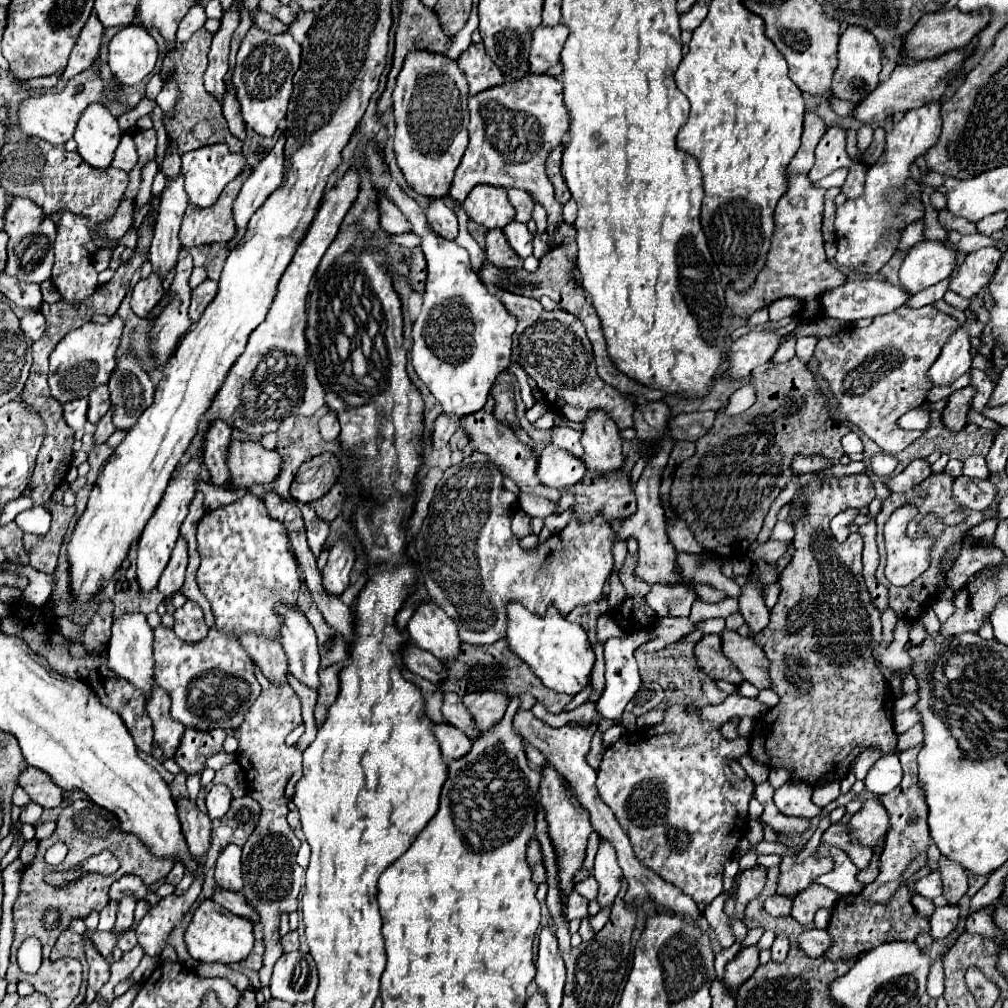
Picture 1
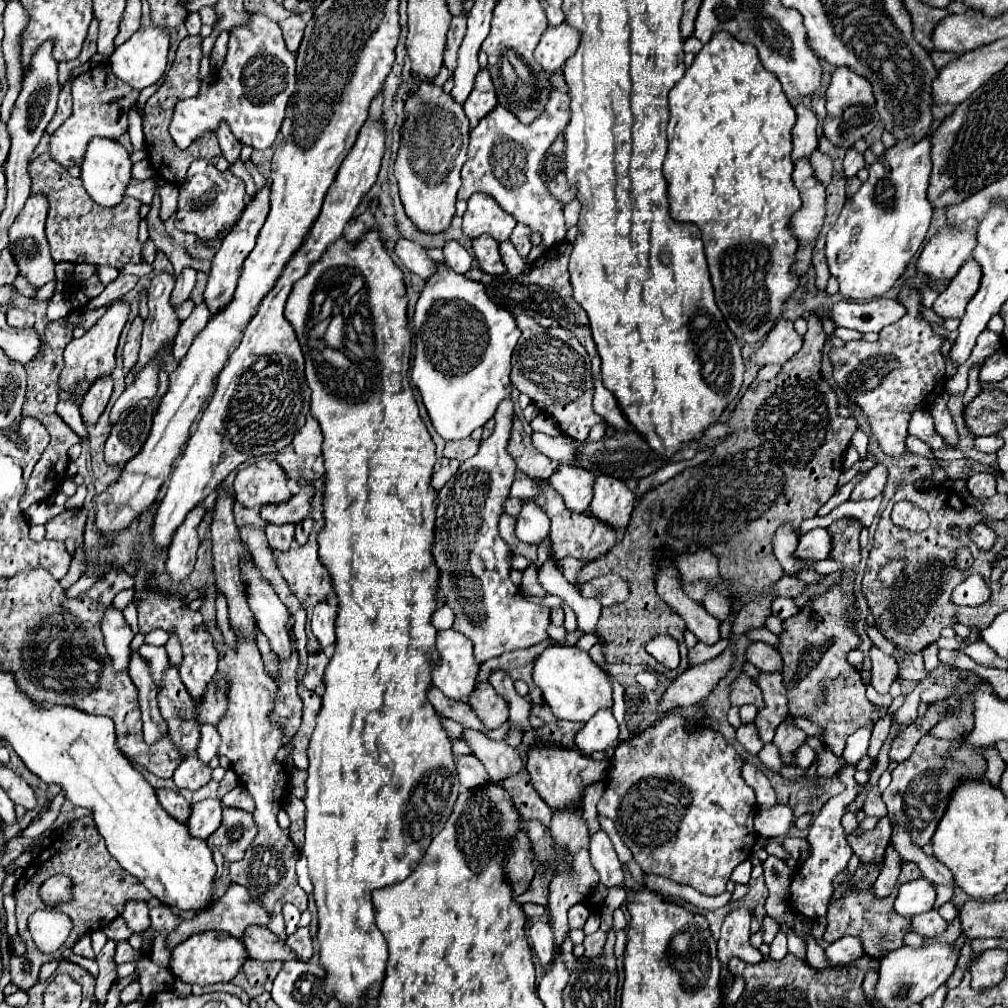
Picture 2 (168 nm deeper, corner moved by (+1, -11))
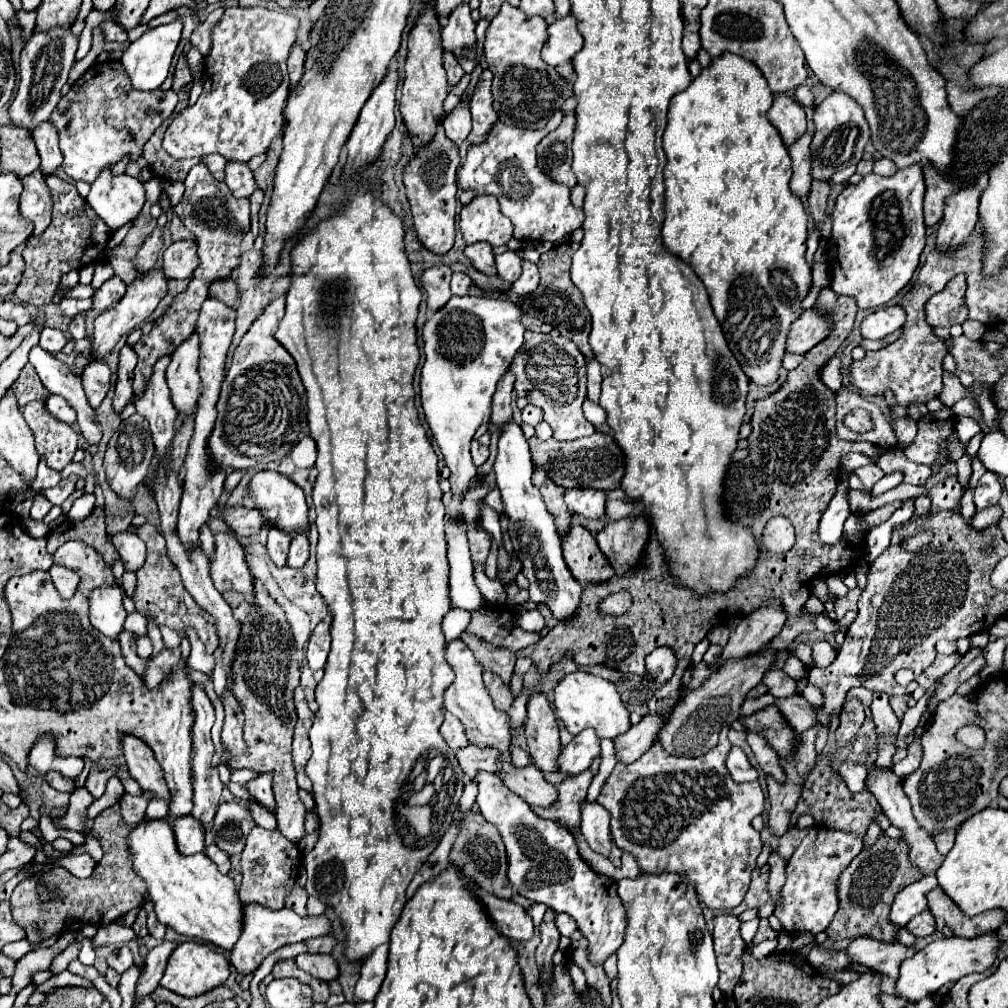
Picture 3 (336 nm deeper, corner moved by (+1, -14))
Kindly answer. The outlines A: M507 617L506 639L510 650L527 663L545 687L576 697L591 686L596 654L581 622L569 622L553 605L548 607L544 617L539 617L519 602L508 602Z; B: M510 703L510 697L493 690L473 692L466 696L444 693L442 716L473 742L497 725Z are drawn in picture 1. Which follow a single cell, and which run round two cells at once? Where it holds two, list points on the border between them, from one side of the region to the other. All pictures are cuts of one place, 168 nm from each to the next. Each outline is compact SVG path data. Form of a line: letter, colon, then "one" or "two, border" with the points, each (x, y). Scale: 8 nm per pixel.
A: one
B: two, border (462, 697), (463, 705), (471, 714), (475, 726), (485, 731)

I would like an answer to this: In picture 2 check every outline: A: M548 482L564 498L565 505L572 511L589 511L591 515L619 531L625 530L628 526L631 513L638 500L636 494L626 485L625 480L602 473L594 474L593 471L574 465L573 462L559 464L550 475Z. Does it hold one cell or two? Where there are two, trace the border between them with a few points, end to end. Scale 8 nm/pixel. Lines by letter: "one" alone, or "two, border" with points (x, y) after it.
A: two, border (595, 474), (592, 492), (588, 510)

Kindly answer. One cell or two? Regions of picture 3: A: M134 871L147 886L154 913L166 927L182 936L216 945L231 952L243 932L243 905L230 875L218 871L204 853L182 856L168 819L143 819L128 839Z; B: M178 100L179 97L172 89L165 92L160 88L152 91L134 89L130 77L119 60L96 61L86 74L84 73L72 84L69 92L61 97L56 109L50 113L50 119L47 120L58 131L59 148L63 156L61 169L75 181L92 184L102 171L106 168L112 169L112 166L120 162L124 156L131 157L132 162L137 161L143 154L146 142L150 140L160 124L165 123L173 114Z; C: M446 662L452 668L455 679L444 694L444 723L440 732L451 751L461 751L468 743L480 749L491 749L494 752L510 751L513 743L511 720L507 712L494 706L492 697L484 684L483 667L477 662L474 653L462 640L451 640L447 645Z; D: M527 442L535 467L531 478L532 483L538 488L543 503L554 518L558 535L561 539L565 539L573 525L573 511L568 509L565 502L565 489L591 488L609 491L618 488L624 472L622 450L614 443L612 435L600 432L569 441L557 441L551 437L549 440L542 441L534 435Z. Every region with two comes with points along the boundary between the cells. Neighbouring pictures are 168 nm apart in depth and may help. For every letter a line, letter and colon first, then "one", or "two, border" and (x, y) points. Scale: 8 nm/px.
A: one
B: one
C: two, border (445, 711), (452, 714), (462, 724), (463, 732), (468, 742)
D: two, border (535, 468), (540, 467), (555, 484), (564, 489)

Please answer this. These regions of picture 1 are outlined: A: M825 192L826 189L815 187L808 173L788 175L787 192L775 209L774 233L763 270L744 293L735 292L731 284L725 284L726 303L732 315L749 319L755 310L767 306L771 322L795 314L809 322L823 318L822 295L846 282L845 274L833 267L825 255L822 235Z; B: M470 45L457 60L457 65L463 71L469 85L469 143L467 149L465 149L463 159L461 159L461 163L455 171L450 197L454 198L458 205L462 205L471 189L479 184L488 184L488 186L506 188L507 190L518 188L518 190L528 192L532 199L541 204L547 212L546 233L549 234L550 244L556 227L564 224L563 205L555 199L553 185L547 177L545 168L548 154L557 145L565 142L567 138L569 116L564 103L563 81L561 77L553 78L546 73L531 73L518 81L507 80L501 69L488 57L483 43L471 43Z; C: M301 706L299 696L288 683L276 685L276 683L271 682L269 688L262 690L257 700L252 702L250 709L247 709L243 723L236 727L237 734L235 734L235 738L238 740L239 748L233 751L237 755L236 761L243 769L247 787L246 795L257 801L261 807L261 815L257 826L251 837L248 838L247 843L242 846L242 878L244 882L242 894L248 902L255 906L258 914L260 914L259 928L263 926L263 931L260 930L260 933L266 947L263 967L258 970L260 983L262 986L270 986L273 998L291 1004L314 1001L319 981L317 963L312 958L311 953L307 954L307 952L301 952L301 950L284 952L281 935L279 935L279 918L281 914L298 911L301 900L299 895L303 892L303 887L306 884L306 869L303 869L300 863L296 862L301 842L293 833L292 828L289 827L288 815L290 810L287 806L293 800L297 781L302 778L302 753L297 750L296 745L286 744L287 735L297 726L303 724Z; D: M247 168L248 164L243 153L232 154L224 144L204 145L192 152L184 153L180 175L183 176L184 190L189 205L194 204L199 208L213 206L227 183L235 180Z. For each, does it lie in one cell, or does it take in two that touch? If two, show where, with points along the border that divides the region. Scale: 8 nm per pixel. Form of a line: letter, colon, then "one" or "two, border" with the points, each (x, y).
A: two, border (768, 307), (779, 297), (796, 297), (801, 302), (798, 314)
B: two, border (505, 80), (498, 85), (470, 96)
C: two, border (284, 952), (274, 963), (269, 978), (269, 985)
D: one

